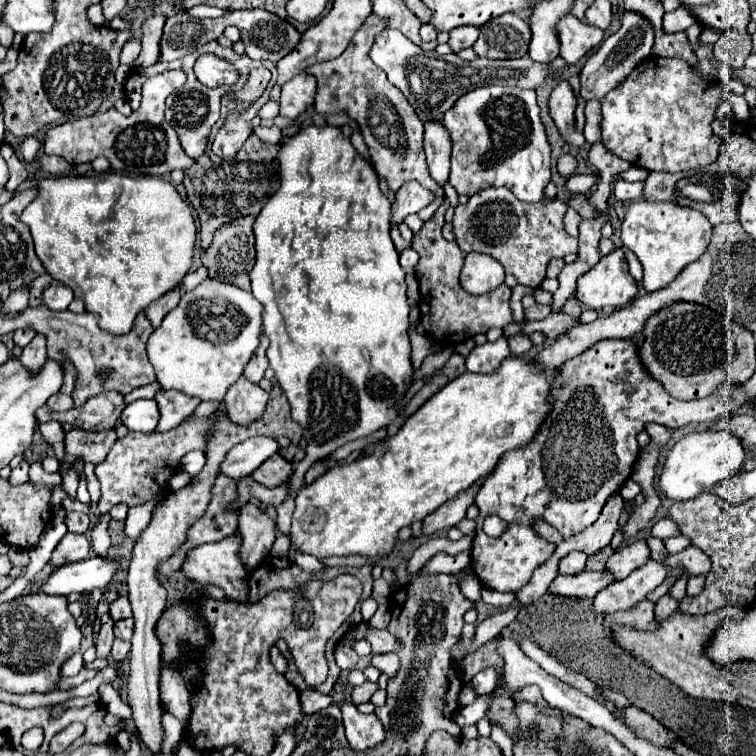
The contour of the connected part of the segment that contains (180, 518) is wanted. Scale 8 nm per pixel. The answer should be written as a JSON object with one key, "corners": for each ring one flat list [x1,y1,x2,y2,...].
{"corners":[[274,386,270,392,270,400,266,406,266,412,260,420,252,422,250,426,236,426,232,424,226,416,222,416,220,420,214,420,214,436,210,436,210,444,206,448,206,466,204,470,196,476,196,482,186,486,180,492,172,492,162,506,152,514,152,522,150,526,142,532,140,540,134,546,134,556,130,562,130,570,128,570,128,596,130,596,130,604,134,610,134,636,132,636,132,652,130,652,130,674,128,674,128,704,132,708,132,720,138,728,138,736,140,740,156,754,160,750,162,744,162,724,160,724,160,714,162,714,162,706,160,706,160,696,158,696,158,672,160,672,160,642,154,634,154,626,158,622,158,618,162,616,162,612,166,610,166,590,162,588,162,584,158,582,156,576,156,566,166,560,182,542,184,542,184,532,190,524,194,524,194,520,198,520,204,510,206,504,210,500,210,486,214,484,216,472,222,464,222,460,226,458,228,450,234,448,236,444,244,442,246,438,252,436,288,436,294,444,300,442,302,438,302,428,292,422,290,418,290,406,288,400,284,396,284,392]]}

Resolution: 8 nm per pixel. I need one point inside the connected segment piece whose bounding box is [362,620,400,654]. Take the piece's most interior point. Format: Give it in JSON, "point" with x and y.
{"point":[382,641]}

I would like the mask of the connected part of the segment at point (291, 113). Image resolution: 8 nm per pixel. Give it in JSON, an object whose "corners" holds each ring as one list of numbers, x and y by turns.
{"corners":[[308,72,298,74,296,78,288,80,282,86,280,96,280,116,284,118,298,118,304,110,308,110,314,104,318,84,314,76,308,76]]}

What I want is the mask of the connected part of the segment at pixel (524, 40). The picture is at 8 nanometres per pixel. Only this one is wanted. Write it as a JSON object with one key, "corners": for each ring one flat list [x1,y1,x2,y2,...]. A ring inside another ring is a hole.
{"corners":[[504,14,498,16,490,22,486,22,484,26,478,28,480,30,480,38,474,44,474,52,482,58,522,58,528,52,528,44,530,44,530,28,528,22,524,18,520,18,518,14]]}

